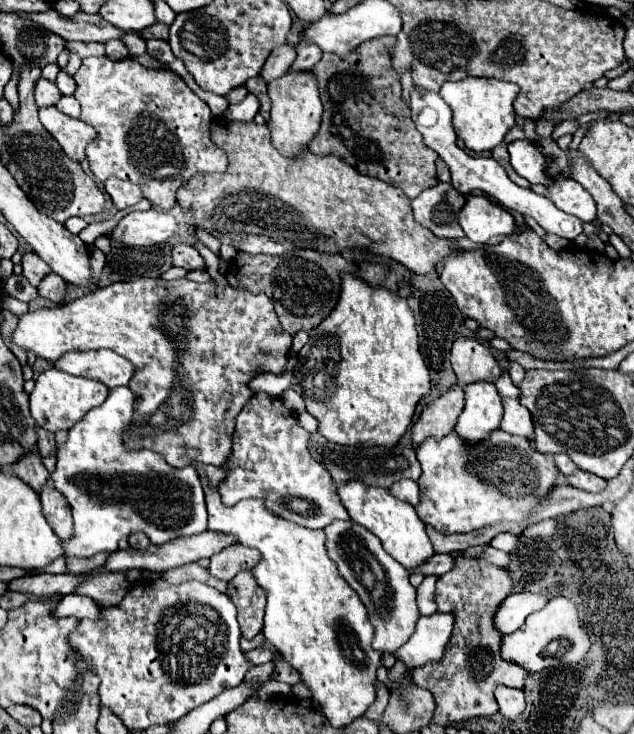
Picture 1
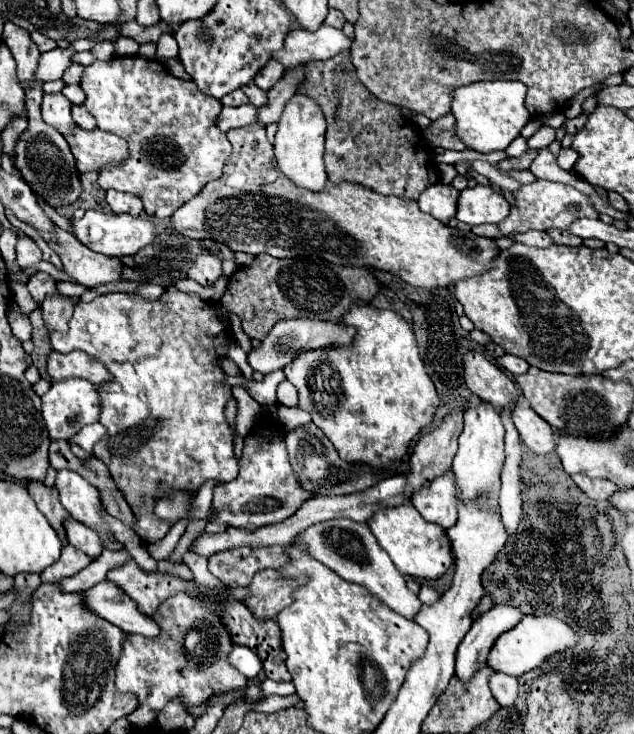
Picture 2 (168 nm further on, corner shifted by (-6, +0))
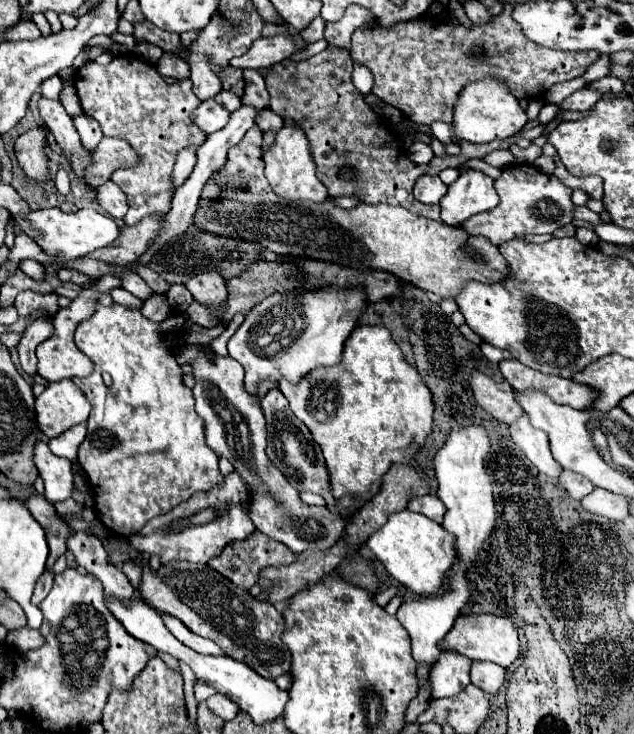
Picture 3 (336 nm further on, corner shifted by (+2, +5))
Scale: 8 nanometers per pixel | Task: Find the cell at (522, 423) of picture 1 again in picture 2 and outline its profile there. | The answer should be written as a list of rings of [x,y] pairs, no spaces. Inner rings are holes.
[[[520,399],[520,403],[512,409],[512,421],[520,433],[522,443],[534,453],[550,453],[556,447],[556,435],[552,427],[532,411],[528,401]]]

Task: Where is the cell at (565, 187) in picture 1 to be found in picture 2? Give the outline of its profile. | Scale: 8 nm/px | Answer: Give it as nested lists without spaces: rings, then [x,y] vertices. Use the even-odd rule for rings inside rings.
[[[538,179],[532,185],[522,185],[520,193],[516,193],[514,199],[516,199],[516,205],[510,209],[510,217],[504,219],[498,225],[504,235],[526,233],[530,229],[546,231],[550,227],[556,227],[556,229],[564,231],[574,219],[580,219],[580,217],[596,219],[598,217],[598,211],[594,209],[590,197],[586,193],[570,187],[570,185],[564,185],[564,183],[554,183],[554,181]]]

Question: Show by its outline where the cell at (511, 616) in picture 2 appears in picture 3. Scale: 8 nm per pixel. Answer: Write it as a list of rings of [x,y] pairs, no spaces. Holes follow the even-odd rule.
[[[444,652],[438,658],[438,662],[432,666],[428,678],[432,700],[444,696],[456,696],[460,690],[464,690],[470,684],[468,664],[472,664],[472,660],[464,656],[456,656],[454,652]]]

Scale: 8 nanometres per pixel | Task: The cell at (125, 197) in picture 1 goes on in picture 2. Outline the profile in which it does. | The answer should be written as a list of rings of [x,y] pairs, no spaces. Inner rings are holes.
[[[108,189],[106,201],[108,201],[108,205],[110,205],[110,209],[112,209],[114,213],[140,215],[142,209],[144,209],[140,197],[132,195],[132,193],[122,193],[122,191],[116,191],[116,189]]]

